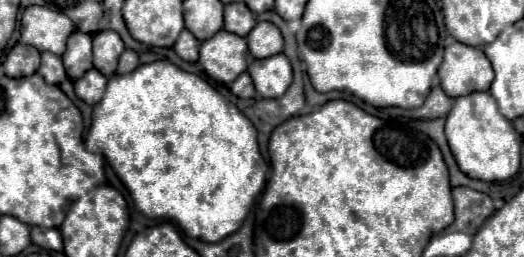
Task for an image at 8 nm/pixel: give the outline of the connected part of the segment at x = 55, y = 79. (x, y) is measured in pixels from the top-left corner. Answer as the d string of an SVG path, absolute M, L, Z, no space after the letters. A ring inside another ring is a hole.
M43 52L41 54L39 74L45 78L47 84L61 84L67 78L65 68L61 64L61 58L55 56L55 54L51 54L51 52Z

